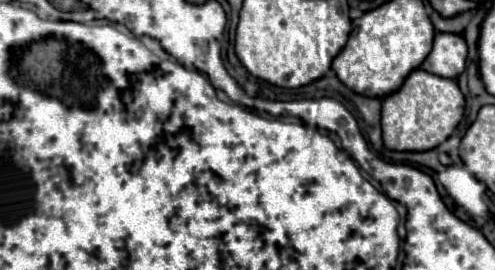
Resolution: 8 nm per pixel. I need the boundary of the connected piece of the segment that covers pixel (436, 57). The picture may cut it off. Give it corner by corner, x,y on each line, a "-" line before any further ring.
436,33
434,47
424,59
422,69
440,77
456,79
466,67
466,41
456,33

